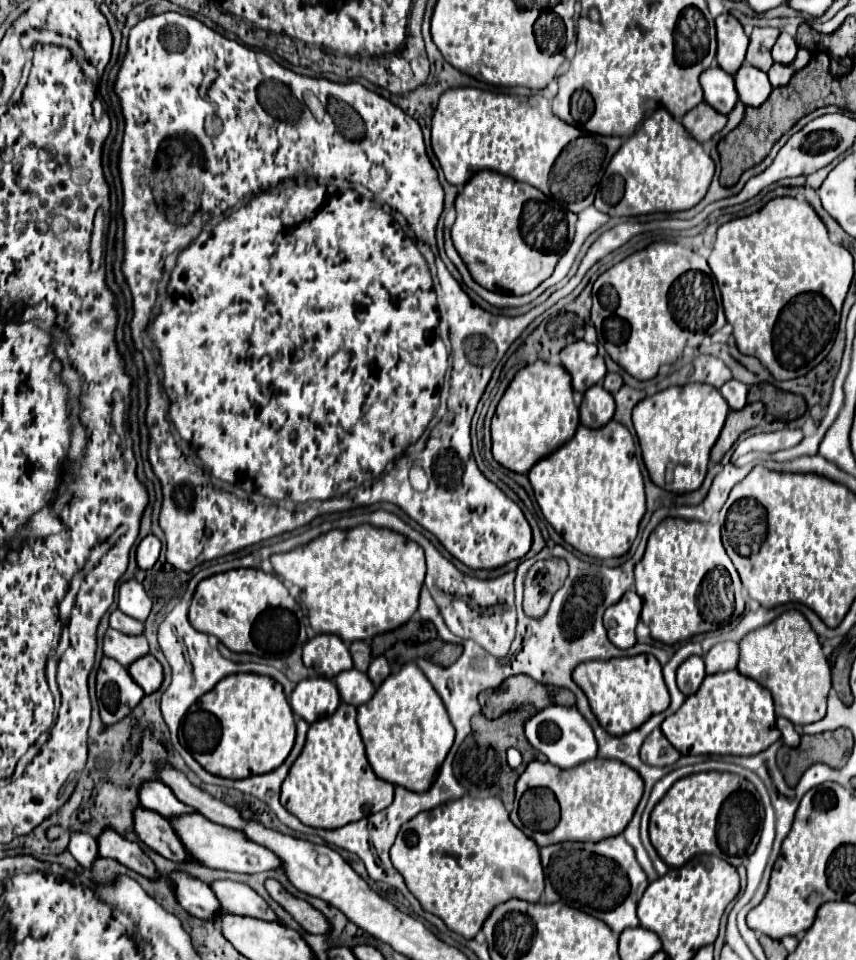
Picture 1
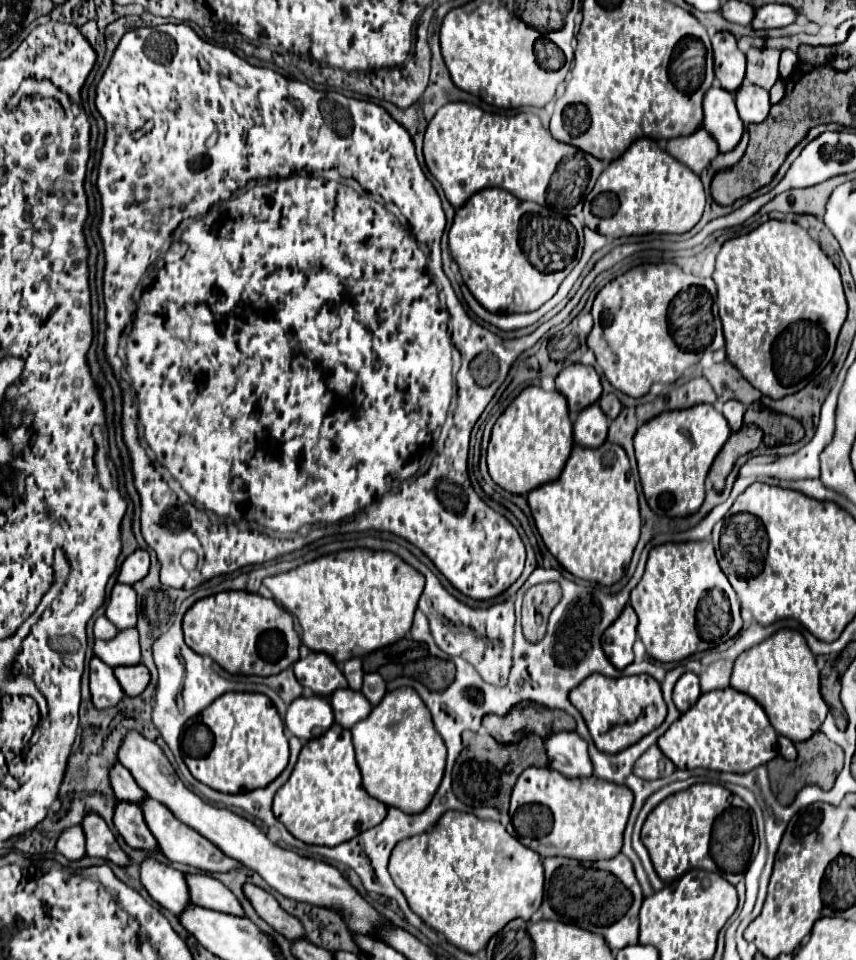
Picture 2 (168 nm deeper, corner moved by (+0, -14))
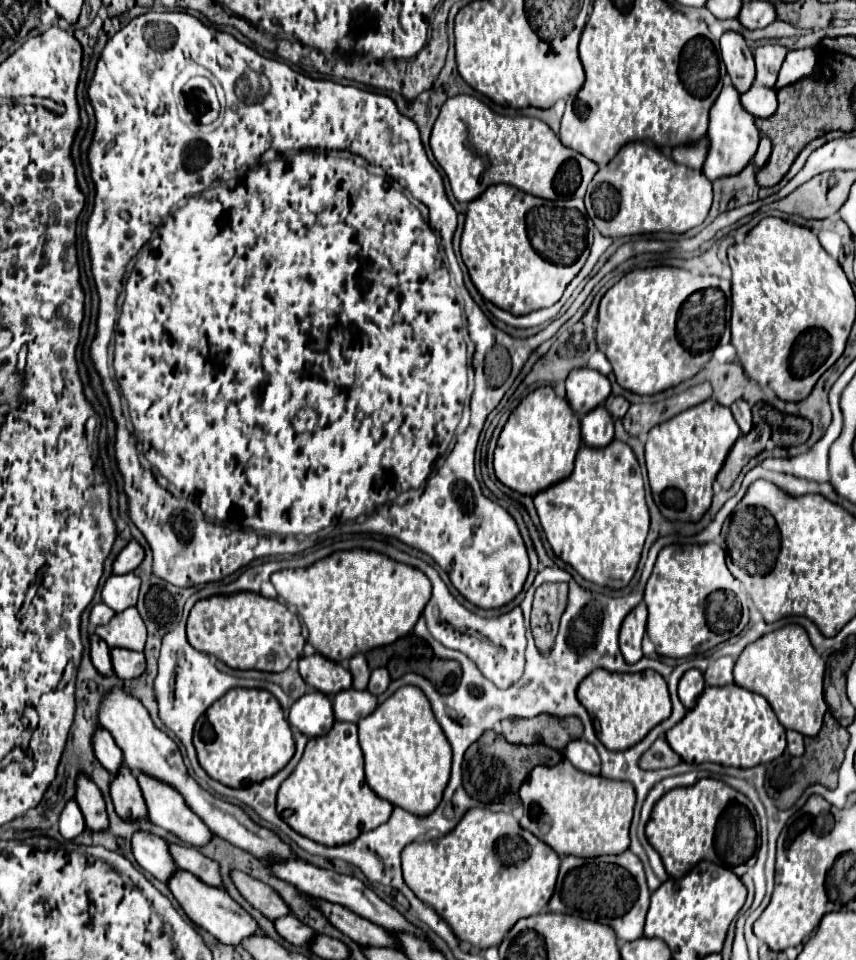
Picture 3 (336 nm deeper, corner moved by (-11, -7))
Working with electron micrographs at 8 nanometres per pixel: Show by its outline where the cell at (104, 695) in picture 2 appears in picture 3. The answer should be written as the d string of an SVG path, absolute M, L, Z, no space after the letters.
M91 634L91 662L97 668L97 672L101 672L103 676L111 676L113 674L109 646L95 634Z

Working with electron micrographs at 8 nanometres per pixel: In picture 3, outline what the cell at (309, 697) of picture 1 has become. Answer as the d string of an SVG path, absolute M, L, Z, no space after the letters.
M317 690L301 696L291 706L289 712L289 724L309 738L323 736L327 730L331 730L333 722L335 722L335 714L333 714L331 700L327 694Z

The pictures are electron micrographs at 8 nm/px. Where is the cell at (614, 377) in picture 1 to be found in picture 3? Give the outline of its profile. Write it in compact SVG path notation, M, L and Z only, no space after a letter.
M609 396L609 398L605 400L605 408L611 412L613 418L623 418L625 412L629 410L629 406L631 406L631 404L629 404L623 396Z

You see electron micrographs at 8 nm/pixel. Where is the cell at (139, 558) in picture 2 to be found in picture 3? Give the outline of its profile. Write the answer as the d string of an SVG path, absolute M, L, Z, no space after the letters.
M131 540L115 558L113 562L113 572L115 574L129 574L133 572L145 558L145 550L137 540Z

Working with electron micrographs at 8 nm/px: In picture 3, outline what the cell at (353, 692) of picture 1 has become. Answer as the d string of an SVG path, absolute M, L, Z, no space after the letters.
M343 690L333 698L335 718L343 722L359 722L377 708L377 698L367 690Z

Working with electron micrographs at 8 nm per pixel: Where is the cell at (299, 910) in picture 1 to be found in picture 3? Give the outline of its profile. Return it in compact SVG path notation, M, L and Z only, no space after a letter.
M233 870L231 878L233 878L235 886L239 888L239 892L245 896L245 900L253 908L263 912L269 920L277 920L281 916L291 914L291 908L287 908L287 904L283 904L283 898L271 886L267 886L261 880L257 880L245 872L239 872L239 870Z

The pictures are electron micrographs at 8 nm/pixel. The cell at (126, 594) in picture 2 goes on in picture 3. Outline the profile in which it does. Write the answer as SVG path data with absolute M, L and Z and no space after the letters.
M135 574L111 576L101 590L103 602L109 608L113 608L115 612L123 612L127 608L133 608L133 606L137 606L139 586L141 586L141 580Z

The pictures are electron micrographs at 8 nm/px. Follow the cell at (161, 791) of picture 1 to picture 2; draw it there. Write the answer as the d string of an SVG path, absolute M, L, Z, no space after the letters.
M120 763L112 765L110 771L110 783L114 789L114 795L118 801L130 801L130 803L140 803L146 793L136 785L136 781L132 779L130 771L126 767L122 767Z

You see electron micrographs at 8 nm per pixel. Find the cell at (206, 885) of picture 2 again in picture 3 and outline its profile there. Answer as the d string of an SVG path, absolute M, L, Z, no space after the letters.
M169 844L169 848L171 848L171 856L175 856L175 864L179 864L181 870L191 872L207 886L225 890L225 884L221 882L221 874L219 874L219 864L215 860L207 858L197 848L177 846L177 844Z

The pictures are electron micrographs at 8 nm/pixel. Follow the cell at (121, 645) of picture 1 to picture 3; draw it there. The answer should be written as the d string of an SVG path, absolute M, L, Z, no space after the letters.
M127 608L127 612L115 614L115 620L111 620L111 624L99 626L95 634L101 636L109 648L127 648L135 652L145 650L147 628L137 608Z

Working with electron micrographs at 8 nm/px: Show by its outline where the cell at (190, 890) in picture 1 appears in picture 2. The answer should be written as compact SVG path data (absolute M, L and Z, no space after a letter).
M146 857L140 863L140 881L150 897L174 915L180 915L190 903L184 873L156 861L154 857Z

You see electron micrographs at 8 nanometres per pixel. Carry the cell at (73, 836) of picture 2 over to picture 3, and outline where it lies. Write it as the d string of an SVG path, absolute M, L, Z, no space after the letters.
M75 800L67 802L67 806L61 814L61 820L59 820L59 830L65 840L73 840L85 830L85 818L83 818L79 804Z

